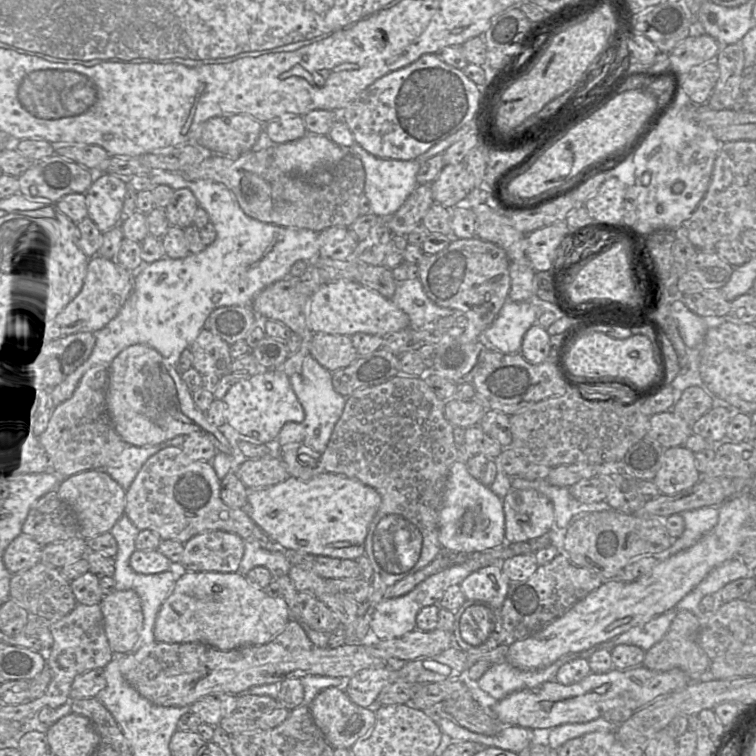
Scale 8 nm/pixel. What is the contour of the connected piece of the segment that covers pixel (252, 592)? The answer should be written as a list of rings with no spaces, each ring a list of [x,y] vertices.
[[[183,572],[156,620],[155,639],[168,644],[204,643],[230,651],[273,640],[290,621],[283,598],[272,598],[236,573]]]

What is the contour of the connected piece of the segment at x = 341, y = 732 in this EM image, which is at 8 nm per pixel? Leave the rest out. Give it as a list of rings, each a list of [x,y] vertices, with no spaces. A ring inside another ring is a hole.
[[[330,687],[320,692],[309,706],[311,716],[334,748],[350,749],[375,724],[375,710],[355,704],[342,687]]]

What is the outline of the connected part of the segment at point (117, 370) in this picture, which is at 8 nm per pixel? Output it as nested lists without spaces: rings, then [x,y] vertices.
[[[131,345],[109,364],[106,404],[114,429],[130,445],[160,445],[176,436],[197,432],[211,440],[216,452],[235,455],[228,439],[209,421],[205,412],[196,407],[192,391],[183,381],[177,365],[149,345]]]

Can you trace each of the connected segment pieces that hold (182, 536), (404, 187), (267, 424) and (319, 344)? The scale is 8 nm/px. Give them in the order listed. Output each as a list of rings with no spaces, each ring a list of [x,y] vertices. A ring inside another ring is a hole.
[[[171,446],[151,456],[126,489],[124,515],[141,531],[157,533],[162,540],[186,543],[197,534],[222,530],[255,542],[261,548],[285,555],[292,567],[306,569],[325,579],[360,578],[362,569],[356,560],[313,555],[286,549],[271,539],[246,511],[227,506],[221,498],[221,480],[211,461],[193,460],[181,447]]]
[[[354,144],[350,150],[352,154],[361,160],[365,170],[364,194],[368,204],[368,211],[382,219],[391,217],[417,187],[417,173],[421,163],[418,159],[395,160],[379,158],[368,153],[357,144]]]
[[[265,369],[260,374],[238,380],[222,400],[226,405],[226,423],[238,432],[256,439],[256,444],[274,442],[286,423],[302,422],[305,418],[289,376],[276,369]]]
[[[314,333],[309,354],[331,372],[349,366],[359,357],[350,336],[326,333]]]

